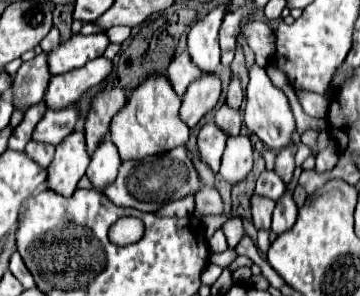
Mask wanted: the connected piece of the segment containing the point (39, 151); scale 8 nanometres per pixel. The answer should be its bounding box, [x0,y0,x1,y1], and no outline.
[25,140,55,166]

